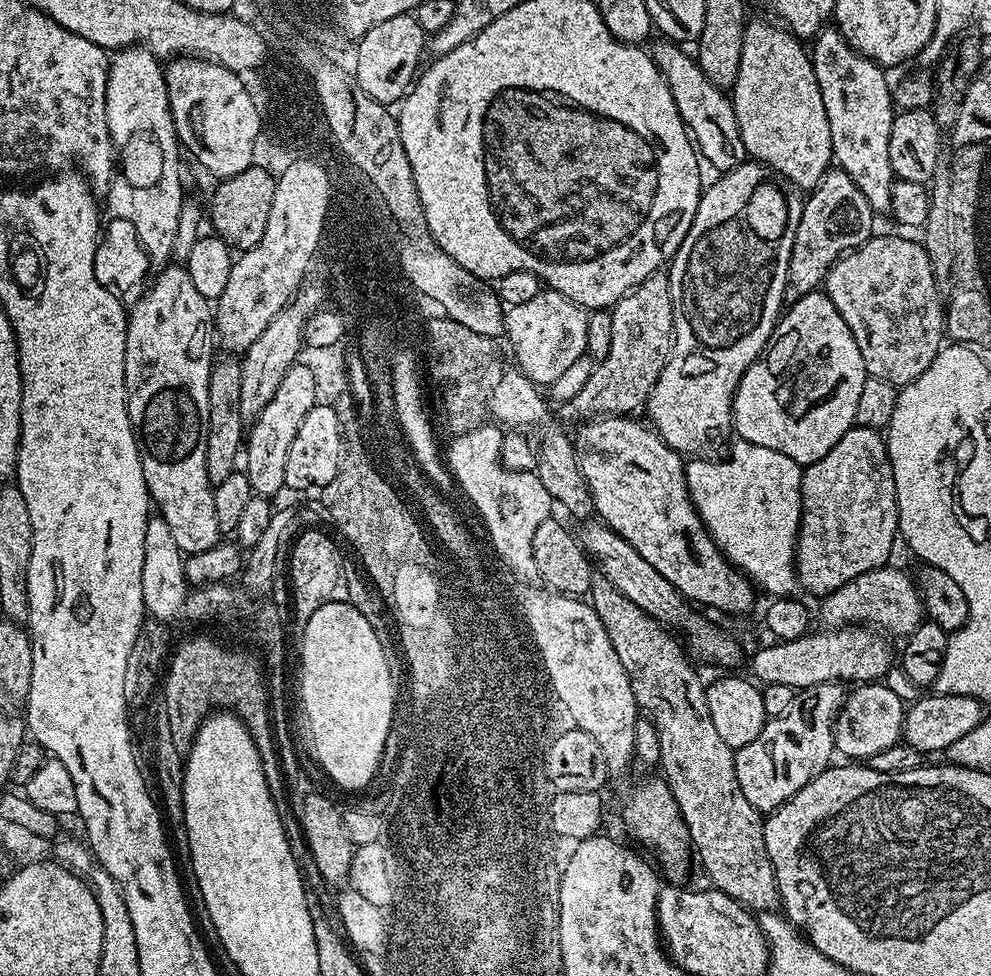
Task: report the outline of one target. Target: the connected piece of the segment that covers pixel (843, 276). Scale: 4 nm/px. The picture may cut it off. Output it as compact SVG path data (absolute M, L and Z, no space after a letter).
M873 235L863 244L862 247L848 253L847 256L841 256L832 269L824 275L824 283L822 290L830 298L830 302L834 302L834 306L838 306L838 314L842 314L842 318L846 318L846 326L850 326L850 334L854 334L854 342L858 342L858 350L862 350L862 362L866 362L866 370L869 376L874 378L882 378L886 382L897 386L903 386L911 382L914 378L918 378L918 374L922 374L922 370L926 370L926 366L930 366L930 362L934 362L934 358L946 340L946 308L942 303L942 292L938 289L938 281L935 278L934 270L931 269L930 258L924 249L923 243L907 240L904 236L879 236Z

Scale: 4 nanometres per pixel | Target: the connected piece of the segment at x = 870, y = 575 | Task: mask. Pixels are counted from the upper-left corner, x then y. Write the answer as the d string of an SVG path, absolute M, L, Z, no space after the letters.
M892 567L858 574L858 578L846 582L846 586L823 597L819 601L820 620L824 623L821 625L828 630L845 626L871 626L889 637L907 638L921 624L925 615L924 606L915 579L907 576L902 569Z

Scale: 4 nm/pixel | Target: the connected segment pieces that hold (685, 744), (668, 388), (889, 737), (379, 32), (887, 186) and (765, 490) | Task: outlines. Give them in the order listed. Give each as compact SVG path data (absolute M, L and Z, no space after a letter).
M603 578L593 579L592 590L590 593L590 603L592 608L597 612L598 618L602 620L602 626L605 627L606 633L609 634L610 642L613 643L614 653L625 668L626 674L629 676L630 690L633 691L636 699L636 706L646 717L646 720L652 724L657 732L658 750L660 758L658 763L659 775L668 784L670 794L674 796L674 802L678 804L678 810L682 814L682 818L688 827L688 838L691 847L694 849L694 856L700 859L700 864L704 867L704 872L708 875L707 883L715 888L718 892L725 892L730 898L734 898L740 905L753 913L767 912L777 907L780 892L776 888L776 879L772 870L772 863L768 857L768 852L764 848L764 820L761 813L756 811L754 806L750 806L750 802L746 802L746 794L742 794L742 790L738 786L738 774L736 773L736 753L733 748L726 746L726 742L722 742L718 730L714 730L714 722L710 722L710 710L706 706L706 684L696 677L693 661L686 655L685 649L675 640L667 636L670 635L658 622L647 616L641 608L634 606L634 602L630 602L630 598L626 598L626 594L619 592L613 584Z
M745 162L723 173L712 185L705 187L700 193L698 210L694 214L694 222L682 238L682 246L678 246L675 256L667 265L668 289L670 290L670 302L672 303L672 347L668 358L664 362L664 369L654 386L654 390L648 396L646 405L647 419L656 433L669 444L676 452L681 454L696 454L699 448L704 448L715 436L720 436L724 431L729 431L732 422L732 399L736 393L736 386L744 371L760 357L772 332L776 328L776 322L782 312L784 304L784 287L786 286L786 274L790 262L790 250L794 246L794 230L798 230L798 218L802 218L804 200L795 184L776 182L780 184L768 184L769 169L759 162Z
M864 682L847 693L844 704L836 716L834 726L834 748L852 762L867 762L878 750L886 750L890 746L901 743L904 734L904 714L906 711L905 701L900 701L900 696L892 688L887 688L884 682Z
M412 14L390 18L359 37L357 44L360 45L356 48L354 73L358 86L380 104L395 105L409 91L421 67L420 55L423 54L424 48L426 52L426 33L422 30L422 26L418 26L415 15Z
M825 26L821 28L820 33L811 41L810 55L812 57L812 65L814 66L814 74L818 78L818 90L822 90L822 106L826 106L826 118L830 121L830 142L832 143L832 154L835 163L846 174L850 174L850 178L854 178L854 186L858 186L858 190L862 190L862 194L866 197L866 202L870 202L873 213L885 214L891 213L892 210L892 167L890 166L890 126L892 125L892 117L894 115L894 105L892 102L892 88L890 80L884 77L885 69L881 65L875 64L870 58L866 58L862 54L858 54L846 42L846 38L840 33L840 29L835 26Z
M737 439L735 443L728 460L692 458L687 461L684 478L688 483L688 496L709 536L733 568L743 572L761 593L769 592L769 597L793 595L798 588L794 553L796 535L800 529L801 465L786 458L786 454L778 454L778 450L766 450L766 446L741 439Z

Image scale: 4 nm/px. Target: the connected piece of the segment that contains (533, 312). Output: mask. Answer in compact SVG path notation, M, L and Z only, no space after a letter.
M544 288L527 302L508 308L504 334L508 336L517 369L537 386L550 386L578 358L587 353L589 311L556 291Z

